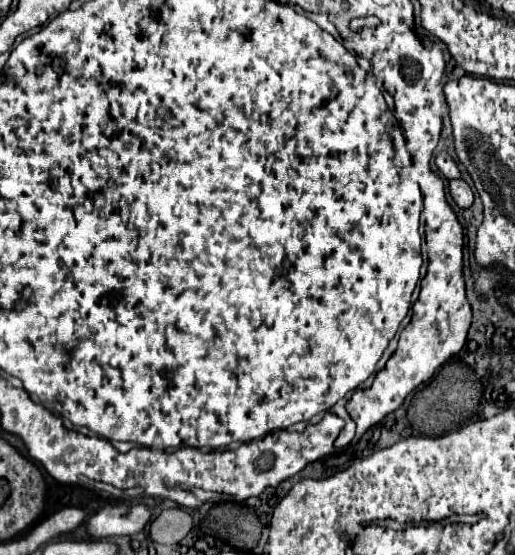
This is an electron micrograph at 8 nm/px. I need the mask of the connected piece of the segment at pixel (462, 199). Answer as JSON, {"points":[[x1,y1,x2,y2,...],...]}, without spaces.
{"points":[[463,179,449,181,449,193,453,201,459,205,459,209,469,209,473,205,473,191]]}

